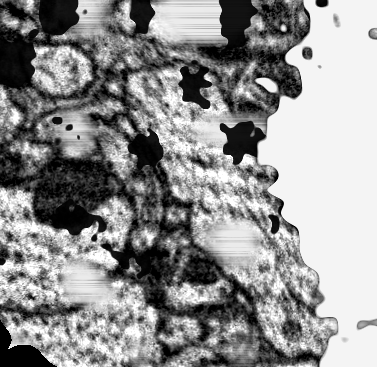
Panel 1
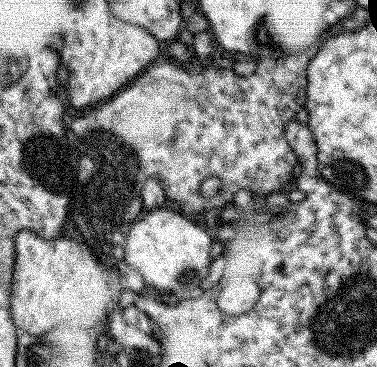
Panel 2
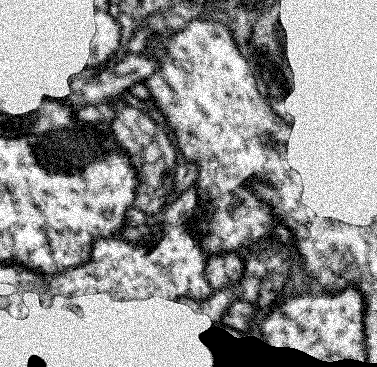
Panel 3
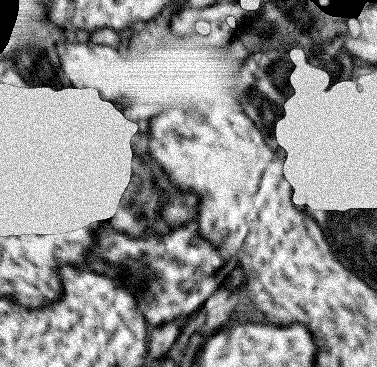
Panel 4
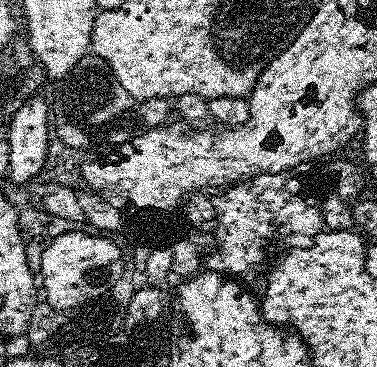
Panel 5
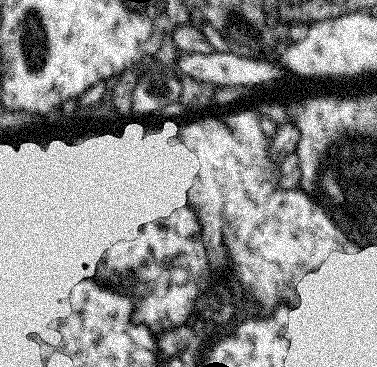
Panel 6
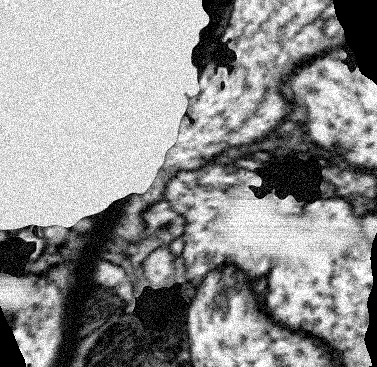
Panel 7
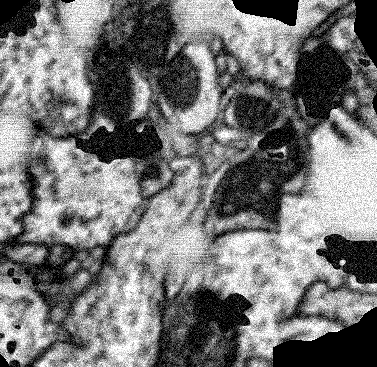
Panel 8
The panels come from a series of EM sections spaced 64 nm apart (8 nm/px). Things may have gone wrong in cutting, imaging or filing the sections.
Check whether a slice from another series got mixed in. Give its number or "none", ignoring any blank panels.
2

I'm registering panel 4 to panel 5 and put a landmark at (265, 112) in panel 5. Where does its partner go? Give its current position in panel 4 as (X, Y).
(291, 228)

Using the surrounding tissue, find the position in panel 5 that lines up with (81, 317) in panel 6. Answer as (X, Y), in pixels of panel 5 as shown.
(308, 290)

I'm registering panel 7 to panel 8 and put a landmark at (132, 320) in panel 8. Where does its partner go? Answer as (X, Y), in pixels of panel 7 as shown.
(211, 109)

